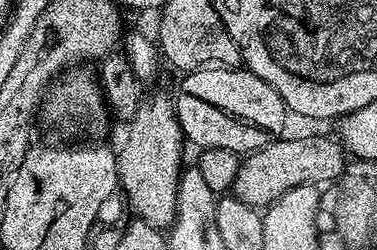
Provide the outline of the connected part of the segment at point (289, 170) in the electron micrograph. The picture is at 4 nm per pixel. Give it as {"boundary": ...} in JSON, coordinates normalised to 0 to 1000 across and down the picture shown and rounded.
{"boundary":[[[889,544],[775,548],[767,564],[735,556],[706,588],[676,596],[637,648],[621,784],[653,820],[708,828],[764,756],[793,740],[857,744],[899,712],[918,656],[918,600]]]}

